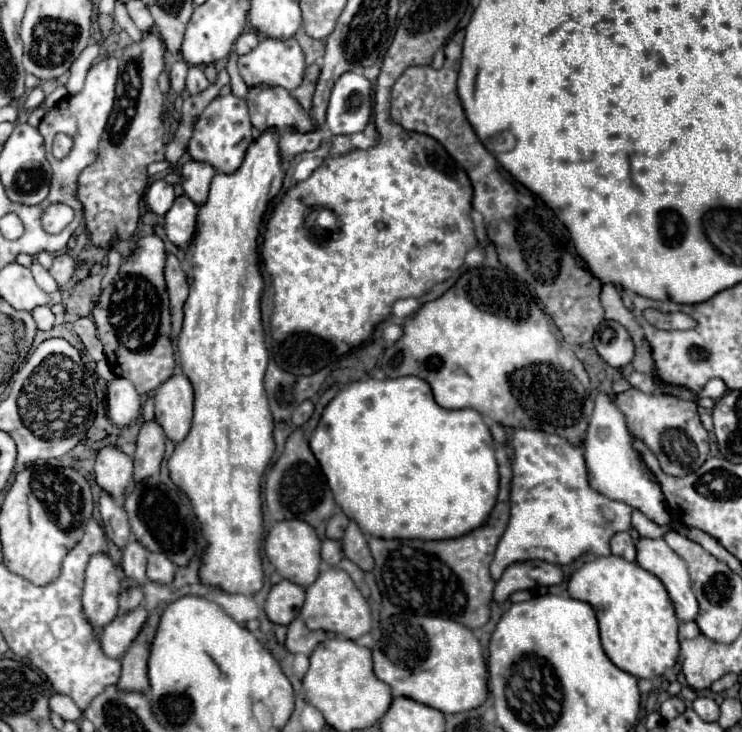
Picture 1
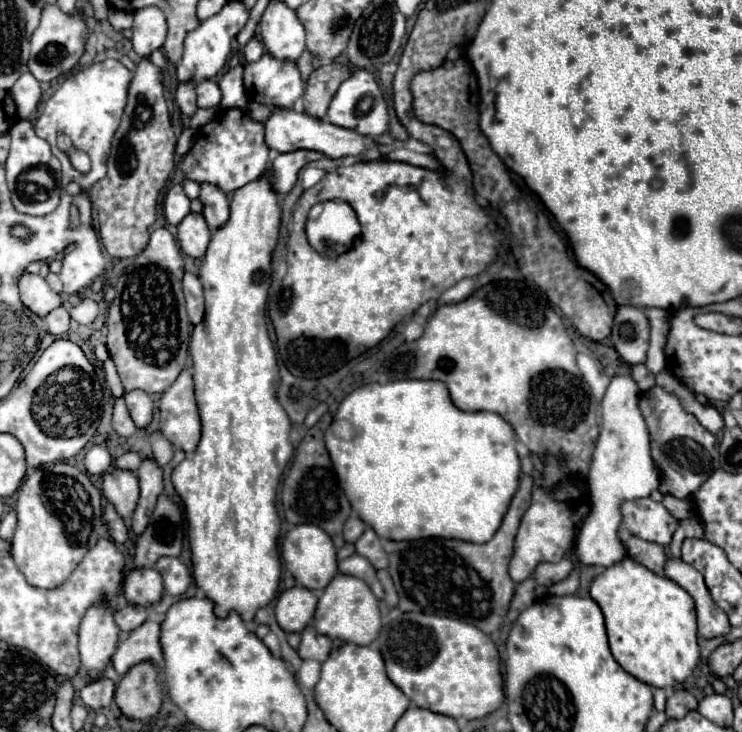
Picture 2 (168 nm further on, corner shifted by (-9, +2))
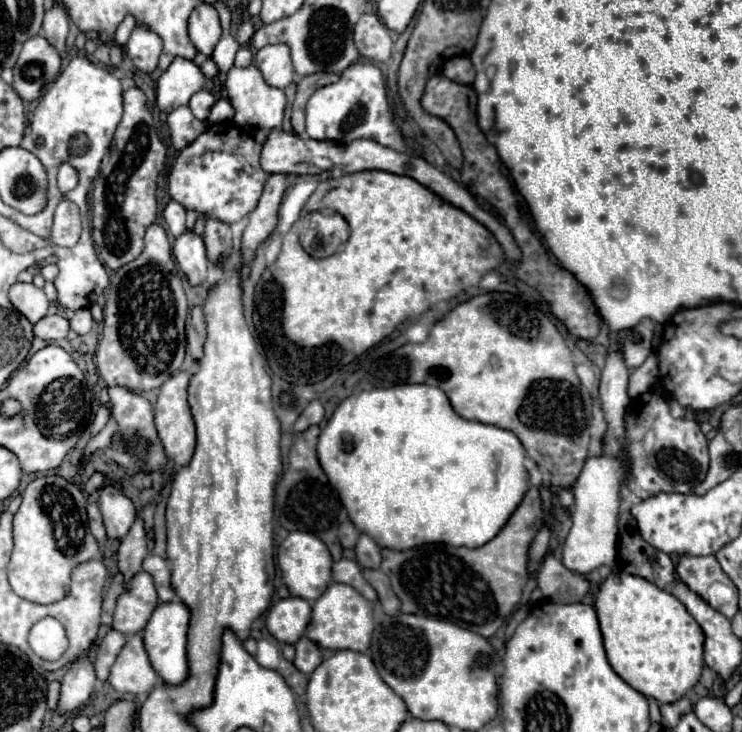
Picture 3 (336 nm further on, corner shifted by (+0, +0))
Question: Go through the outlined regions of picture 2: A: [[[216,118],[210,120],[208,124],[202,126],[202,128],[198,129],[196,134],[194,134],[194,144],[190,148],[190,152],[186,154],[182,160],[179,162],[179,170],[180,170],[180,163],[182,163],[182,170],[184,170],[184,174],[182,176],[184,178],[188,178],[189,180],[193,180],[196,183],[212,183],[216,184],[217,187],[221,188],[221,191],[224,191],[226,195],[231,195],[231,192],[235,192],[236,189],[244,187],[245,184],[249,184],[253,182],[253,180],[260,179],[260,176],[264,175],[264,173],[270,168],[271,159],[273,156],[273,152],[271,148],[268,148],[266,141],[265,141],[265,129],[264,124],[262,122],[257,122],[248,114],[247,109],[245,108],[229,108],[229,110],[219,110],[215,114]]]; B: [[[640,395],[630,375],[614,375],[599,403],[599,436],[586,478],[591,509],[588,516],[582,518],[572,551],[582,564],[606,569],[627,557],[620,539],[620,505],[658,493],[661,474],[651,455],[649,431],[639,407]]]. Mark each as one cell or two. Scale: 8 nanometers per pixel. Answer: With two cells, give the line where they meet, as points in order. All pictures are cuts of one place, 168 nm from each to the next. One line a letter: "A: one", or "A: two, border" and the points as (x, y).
A: one
B: one

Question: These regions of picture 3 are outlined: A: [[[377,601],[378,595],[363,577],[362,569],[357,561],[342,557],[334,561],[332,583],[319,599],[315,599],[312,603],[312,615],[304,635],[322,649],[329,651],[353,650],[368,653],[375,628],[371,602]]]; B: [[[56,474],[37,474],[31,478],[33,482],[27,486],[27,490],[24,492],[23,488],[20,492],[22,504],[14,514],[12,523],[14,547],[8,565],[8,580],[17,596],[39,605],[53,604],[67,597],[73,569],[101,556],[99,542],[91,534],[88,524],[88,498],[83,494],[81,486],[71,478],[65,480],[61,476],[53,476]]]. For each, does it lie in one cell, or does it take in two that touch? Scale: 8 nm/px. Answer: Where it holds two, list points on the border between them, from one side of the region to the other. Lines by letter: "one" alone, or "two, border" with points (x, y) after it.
A: two, border (332, 582), (338, 581), (351, 585), (370, 602)
B: one

